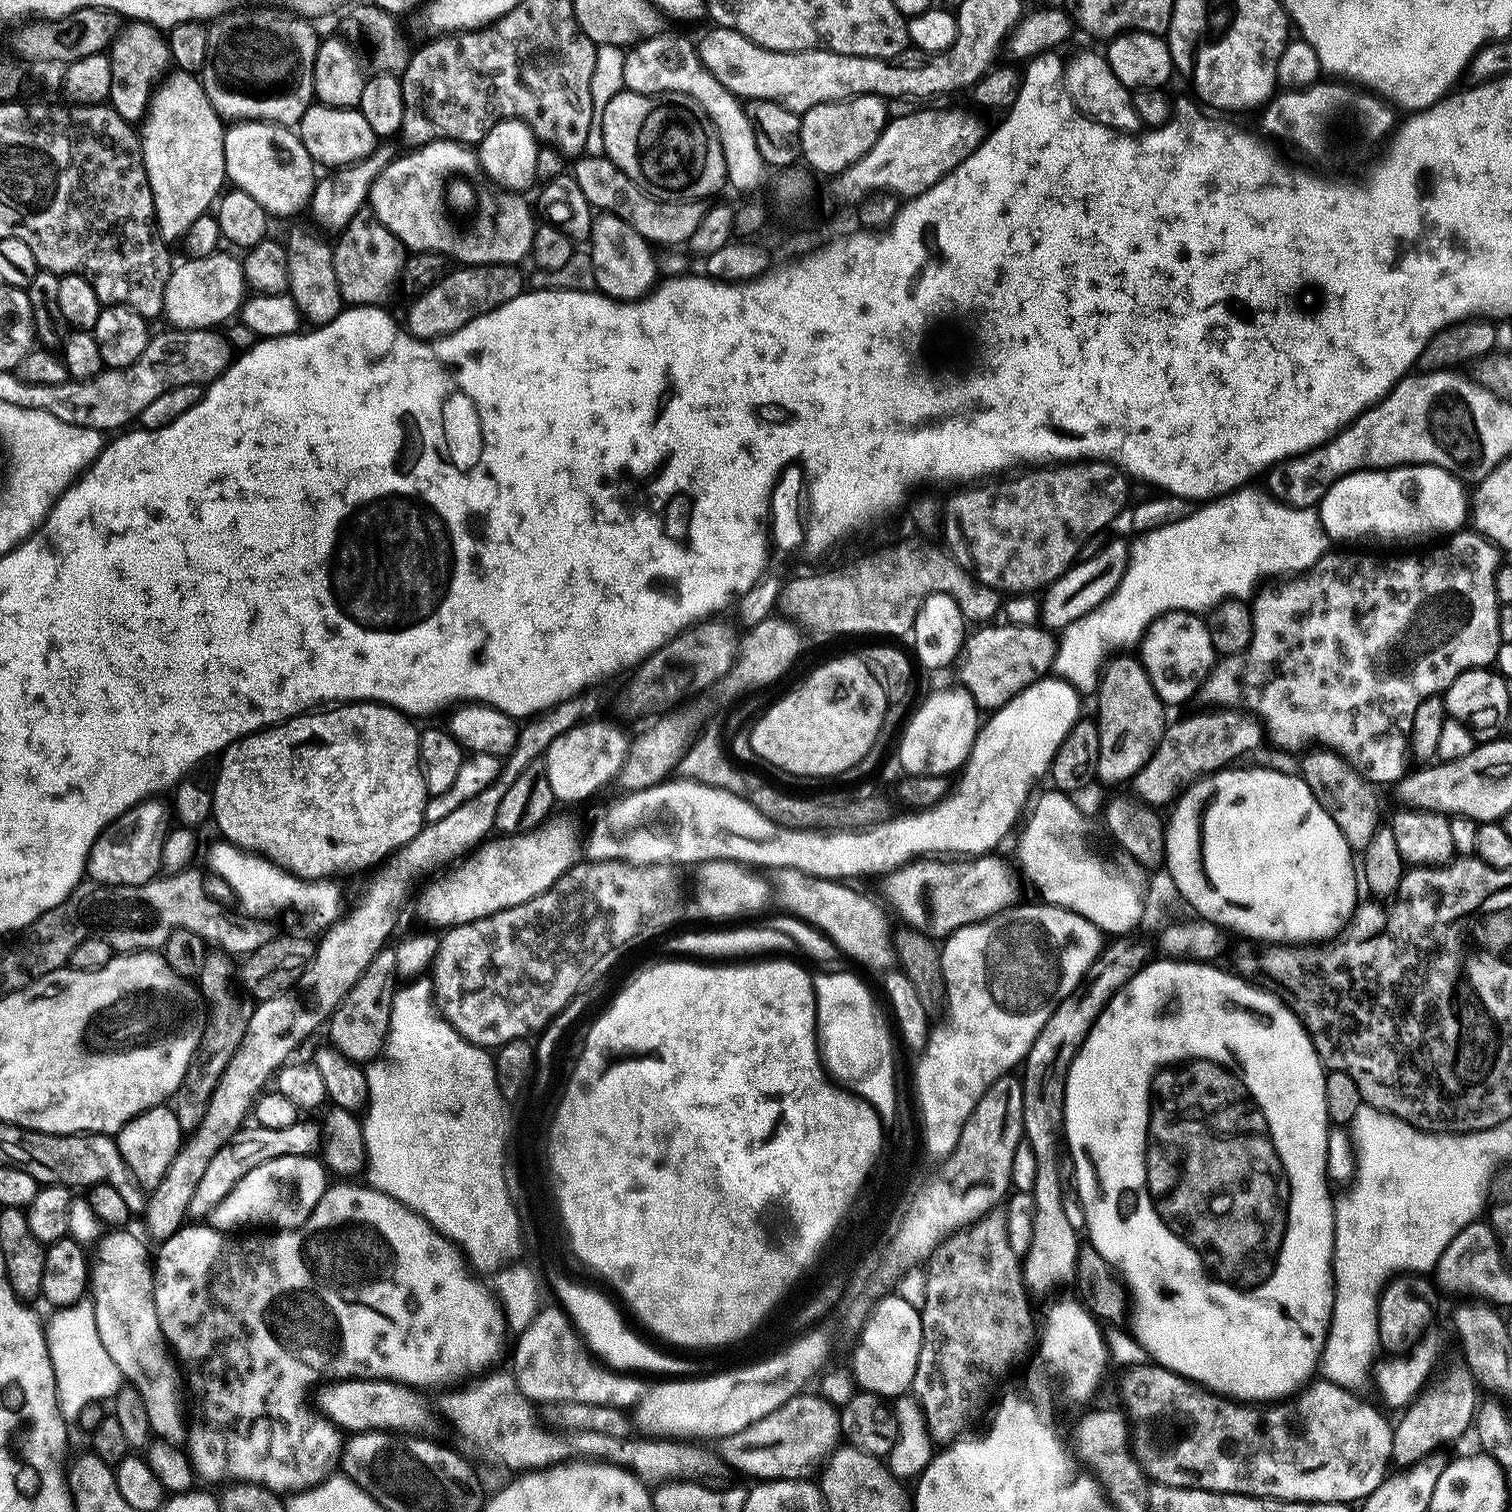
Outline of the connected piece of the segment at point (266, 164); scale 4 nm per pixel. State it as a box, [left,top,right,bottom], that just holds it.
[224,120,318,217]

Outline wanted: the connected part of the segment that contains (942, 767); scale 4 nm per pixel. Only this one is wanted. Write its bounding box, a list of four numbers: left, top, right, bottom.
[900,692,981,777]

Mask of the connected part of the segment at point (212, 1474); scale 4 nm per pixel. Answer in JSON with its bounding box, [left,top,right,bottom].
[152,1182,506,1494]

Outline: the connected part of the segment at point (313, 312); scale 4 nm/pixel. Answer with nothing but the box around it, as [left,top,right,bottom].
[287,224,342,325]

